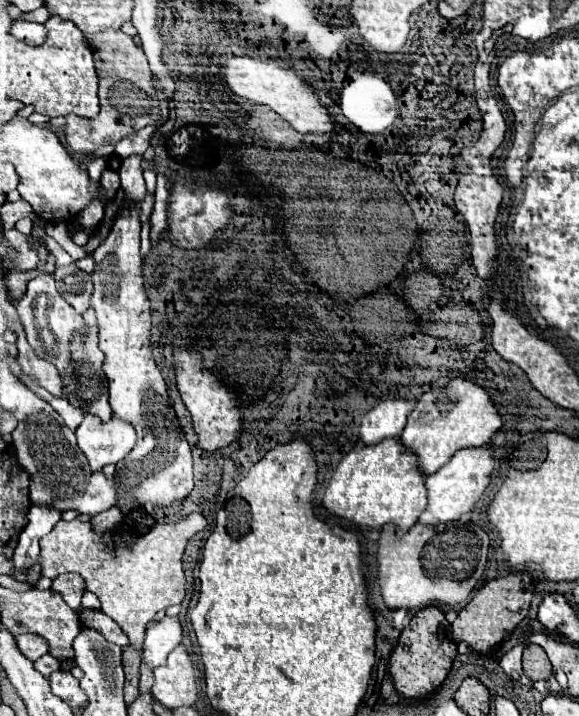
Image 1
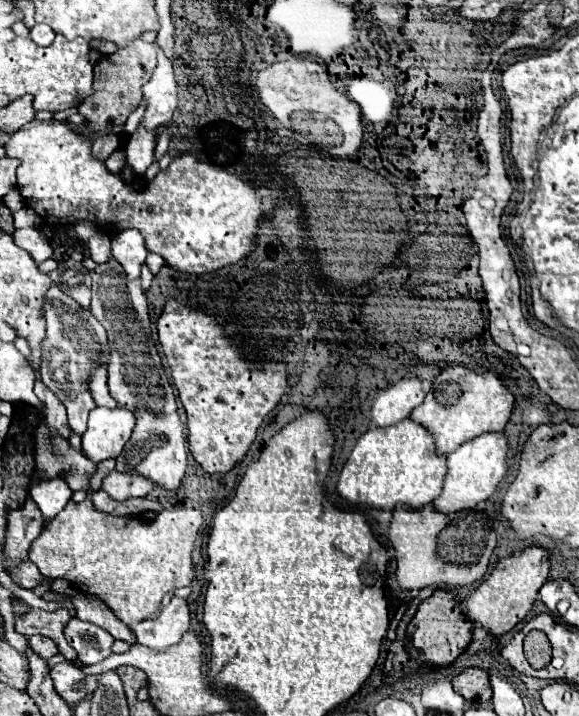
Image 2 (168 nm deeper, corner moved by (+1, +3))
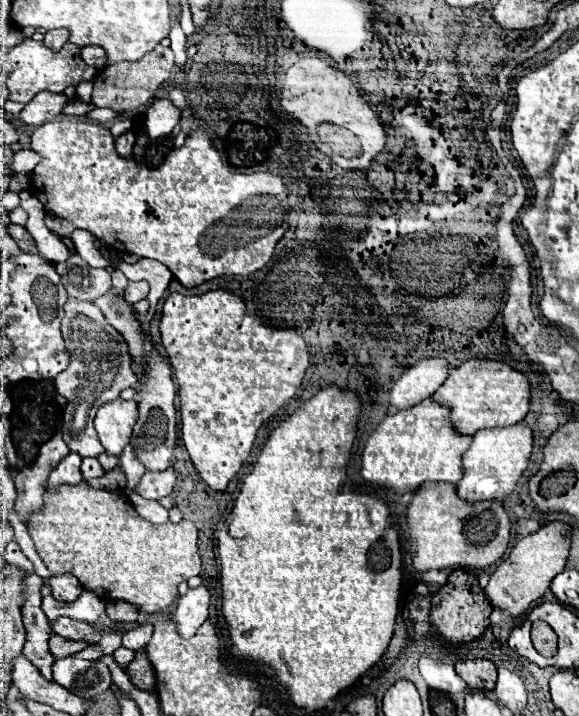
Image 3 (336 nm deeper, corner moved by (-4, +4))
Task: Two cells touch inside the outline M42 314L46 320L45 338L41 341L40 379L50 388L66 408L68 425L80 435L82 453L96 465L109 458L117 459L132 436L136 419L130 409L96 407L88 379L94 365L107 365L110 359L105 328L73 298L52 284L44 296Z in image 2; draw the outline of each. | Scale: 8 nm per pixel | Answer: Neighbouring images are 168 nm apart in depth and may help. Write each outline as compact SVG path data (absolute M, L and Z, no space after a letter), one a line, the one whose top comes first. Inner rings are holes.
M52 284L44 296L42 314L46 320L45 338L41 341L40 379L50 388L66 408L68 425L73 432L83 435L91 410L96 408L88 379L94 365L107 365L110 359L108 336L105 328L73 298Z
M96 407L91 410L88 423L86 423L86 430L83 435L80 435L82 453L85 457L91 459L95 465L109 458L117 459L132 436L135 423L136 419L130 409Z

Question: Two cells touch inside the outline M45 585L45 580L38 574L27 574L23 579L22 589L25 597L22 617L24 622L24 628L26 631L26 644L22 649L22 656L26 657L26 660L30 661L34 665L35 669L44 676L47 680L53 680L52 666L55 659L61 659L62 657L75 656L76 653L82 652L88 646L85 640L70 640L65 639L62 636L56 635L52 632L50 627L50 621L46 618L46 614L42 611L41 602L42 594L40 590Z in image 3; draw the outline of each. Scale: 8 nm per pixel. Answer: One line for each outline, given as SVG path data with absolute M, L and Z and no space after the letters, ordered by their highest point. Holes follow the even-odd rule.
M27 574L22 589L25 597L22 617L26 631L26 644L22 656L34 665L35 669L47 680L53 680L52 666L55 658L50 653L49 639L52 636L50 621L42 611L40 590L45 580L38 574Z
M52 632L49 639L50 653L55 659L62 657L75 656L76 653L82 652L88 646L85 640L70 640Z

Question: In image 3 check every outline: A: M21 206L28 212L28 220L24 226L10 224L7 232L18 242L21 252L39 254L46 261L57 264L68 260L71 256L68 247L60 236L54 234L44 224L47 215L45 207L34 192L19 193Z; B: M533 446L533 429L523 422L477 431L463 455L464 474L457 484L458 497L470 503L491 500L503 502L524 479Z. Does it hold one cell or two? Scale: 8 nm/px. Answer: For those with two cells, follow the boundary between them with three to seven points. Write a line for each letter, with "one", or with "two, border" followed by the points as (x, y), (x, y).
A: two, border (22, 226), (33, 239), (39, 253)
B: one

